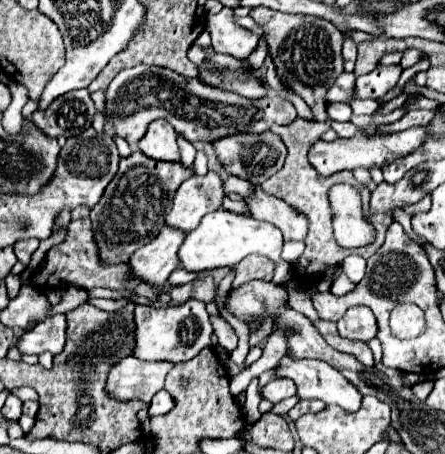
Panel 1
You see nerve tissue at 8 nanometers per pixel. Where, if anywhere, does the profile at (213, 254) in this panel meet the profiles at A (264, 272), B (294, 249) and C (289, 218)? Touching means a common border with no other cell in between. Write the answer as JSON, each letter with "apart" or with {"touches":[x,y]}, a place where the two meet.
{"A":{"touches":[273,270]},"B":{"touches":[283,258]},"C":{"touches":[276,227]}}

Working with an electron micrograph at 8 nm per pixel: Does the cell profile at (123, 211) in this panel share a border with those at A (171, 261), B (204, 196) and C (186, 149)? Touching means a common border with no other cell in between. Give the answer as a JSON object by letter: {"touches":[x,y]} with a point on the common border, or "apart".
{"A":{"touches":[145,243]},"B":{"touches":[174,196]},"C":{"touches":[184,164]}}

